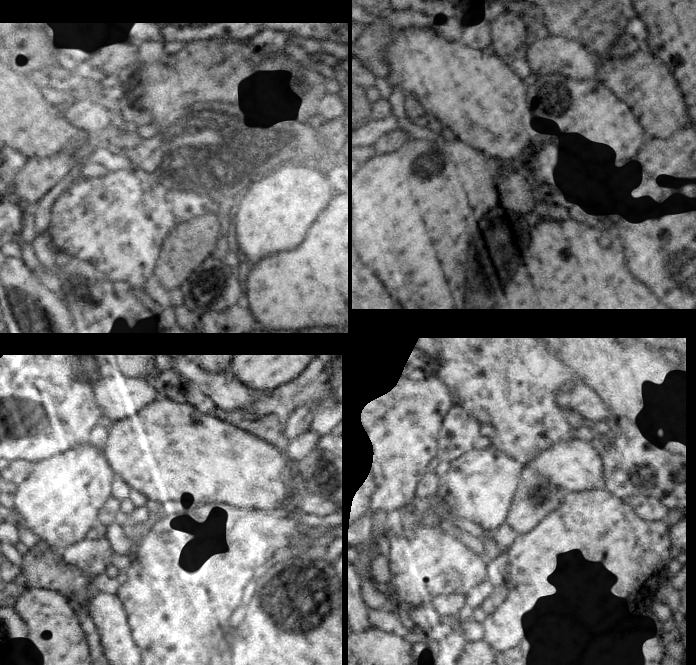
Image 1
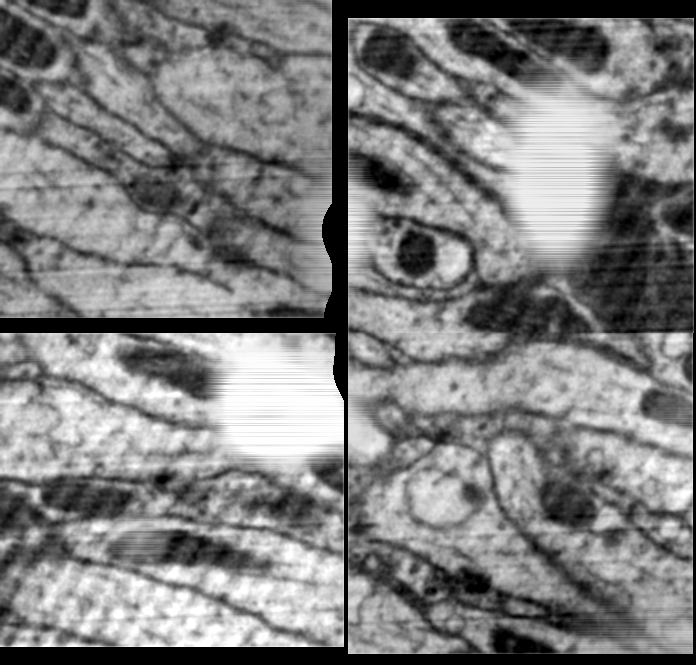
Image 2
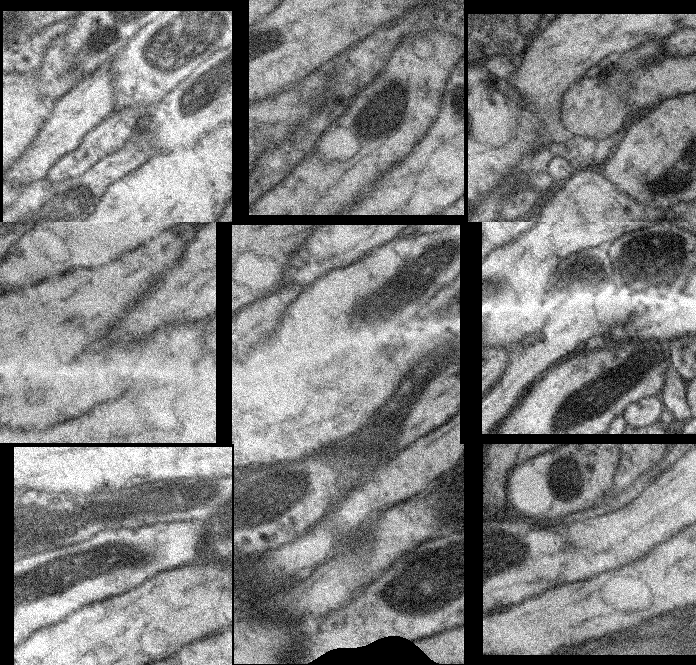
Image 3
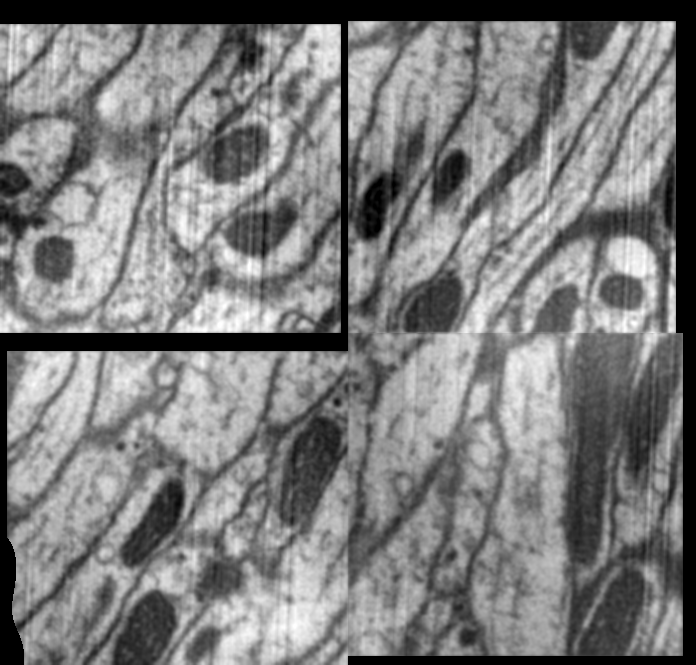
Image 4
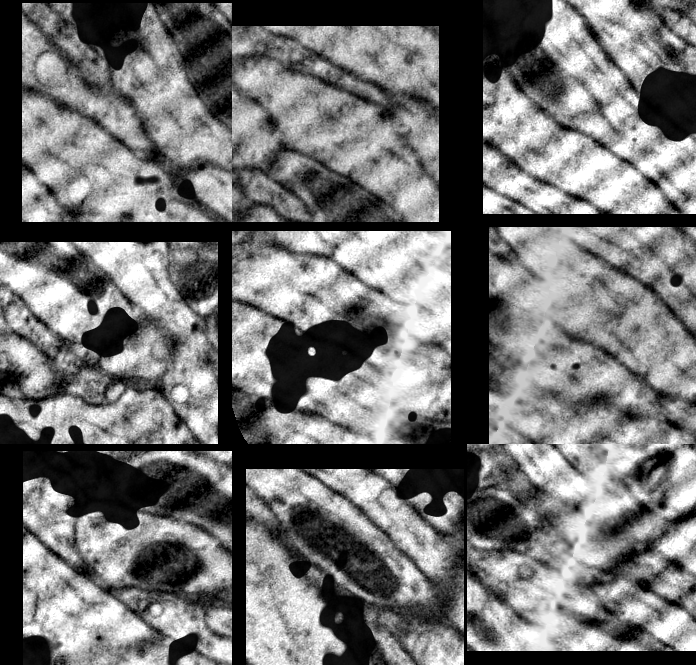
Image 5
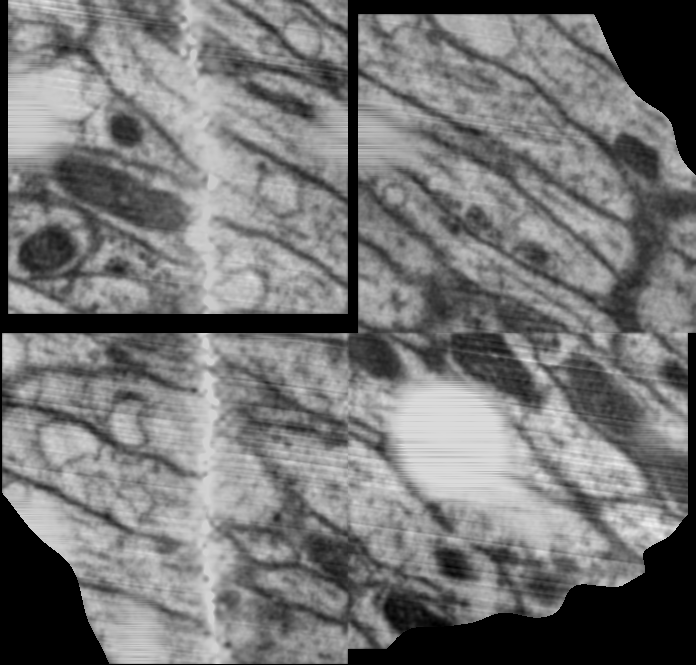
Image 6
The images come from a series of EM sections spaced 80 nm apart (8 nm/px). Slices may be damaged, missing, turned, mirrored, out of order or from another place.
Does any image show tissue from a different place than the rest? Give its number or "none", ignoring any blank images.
1

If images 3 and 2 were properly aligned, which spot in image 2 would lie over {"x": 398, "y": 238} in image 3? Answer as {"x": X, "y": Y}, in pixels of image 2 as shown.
{"x": 541, "y": 614}

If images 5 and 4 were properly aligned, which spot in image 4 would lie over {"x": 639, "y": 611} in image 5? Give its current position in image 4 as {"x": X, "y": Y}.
{"x": 532, "y": 172}

